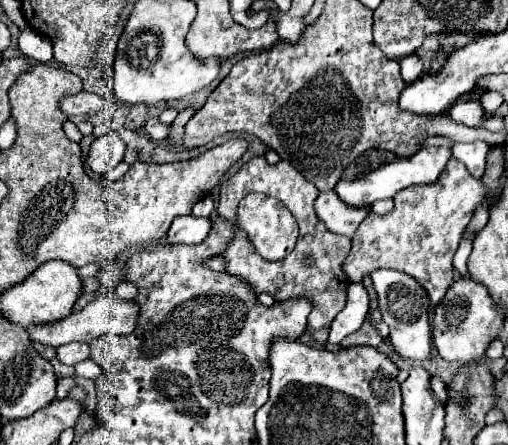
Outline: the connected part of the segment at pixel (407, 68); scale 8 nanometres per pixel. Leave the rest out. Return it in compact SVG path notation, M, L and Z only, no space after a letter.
M416 54L400 58L400 66L402 66L402 78L406 80L406 84L414 82L418 78L418 74L422 72L422 60Z

